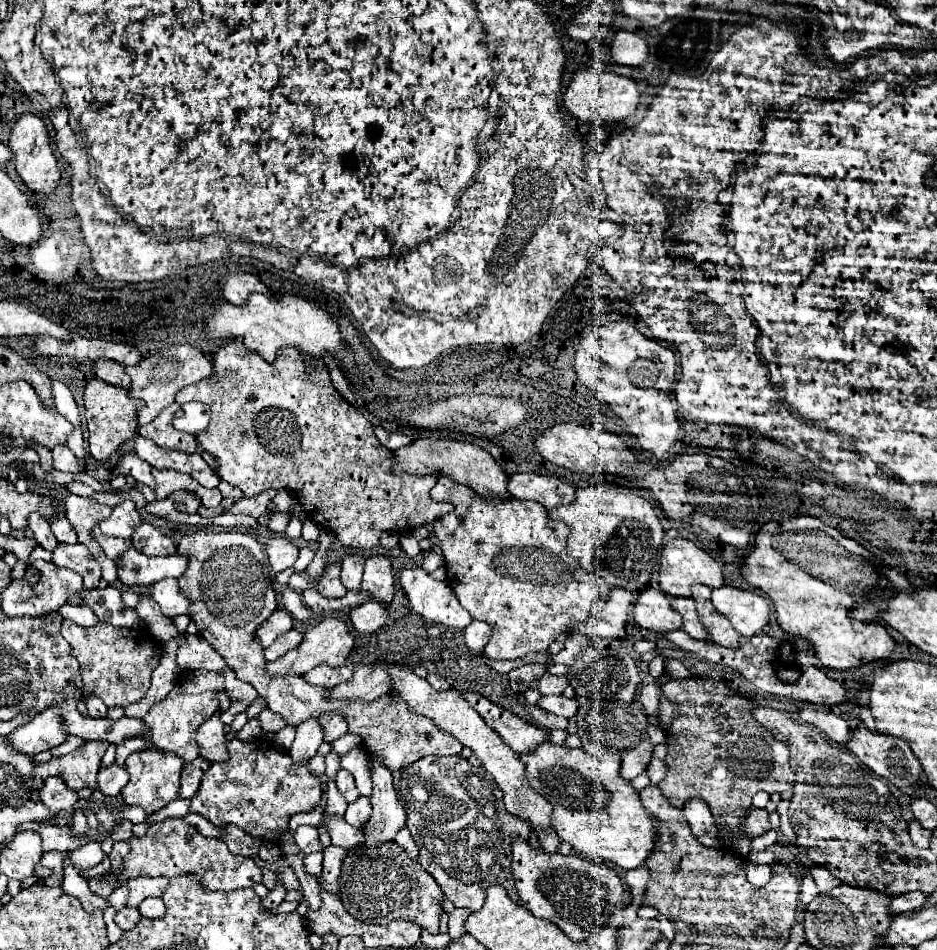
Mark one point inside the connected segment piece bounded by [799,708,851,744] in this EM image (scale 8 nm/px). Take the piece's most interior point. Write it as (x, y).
(836, 728)

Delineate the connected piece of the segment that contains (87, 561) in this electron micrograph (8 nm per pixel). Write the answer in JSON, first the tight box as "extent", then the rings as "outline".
{"extent":[53,544,101,590],"outline":[[[57,544],[53,550],[53,564],[77,572],[83,578],[85,590],[99,588],[101,566],[93,560],[93,556],[89,556],[89,550],[83,544]]]}

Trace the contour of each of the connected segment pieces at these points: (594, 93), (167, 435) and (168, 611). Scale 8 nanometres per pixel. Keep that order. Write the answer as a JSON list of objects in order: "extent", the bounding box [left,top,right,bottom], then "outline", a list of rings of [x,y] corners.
[{"extent":[563,68,641,126],"outline":[[[597,68],[581,70],[573,76],[573,82],[569,84],[563,104],[565,108],[577,118],[594,126],[604,123],[617,123],[625,120],[627,116],[635,114],[641,100],[641,92],[637,88],[637,82],[627,76],[619,76],[615,72],[601,72]]]},{"extent":[137,402,197,452],"outline":[[[177,402],[169,404],[167,408],[163,408],[159,412],[159,416],[153,422],[141,426],[137,430],[137,434],[143,436],[143,438],[155,440],[163,448],[177,448],[177,450],[183,450],[183,452],[195,452],[197,450],[197,438],[193,434],[179,432],[173,426],[173,416],[175,416],[177,410],[179,410]]]},{"extent":[149,578,191,618],"outline":[[[165,578],[155,582],[149,594],[161,606],[161,612],[169,618],[175,618],[179,614],[189,614],[191,610],[191,600],[181,592],[179,582],[175,578]]]}]

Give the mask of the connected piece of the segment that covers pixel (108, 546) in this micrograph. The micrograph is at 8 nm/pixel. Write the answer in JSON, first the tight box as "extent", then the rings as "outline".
{"extent":[93,528,131,560],"outline":[[[93,528],[93,536],[95,536],[97,542],[101,544],[103,552],[107,554],[107,558],[111,558],[111,560],[119,560],[121,554],[131,546],[131,538],[113,538],[113,536],[105,536],[99,528]]]}

